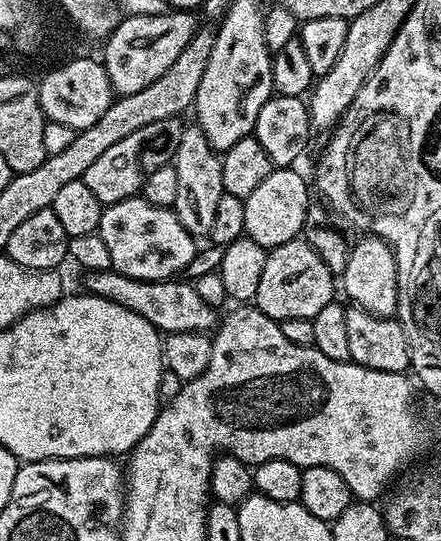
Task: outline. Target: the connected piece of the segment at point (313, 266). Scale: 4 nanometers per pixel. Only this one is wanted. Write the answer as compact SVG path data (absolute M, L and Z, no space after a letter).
M297 238L285 245L277 245L268 250L265 269L261 272L261 282L257 285L257 293L253 303L261 313L265 313L269 318L276 321L292 319L293 317L311 319L317 313L321 313L321 309L325 309L325 305L332 303L336 298L335 291L337 295L336 276L332 275L325 263L321 261L321 257L306 241Z

